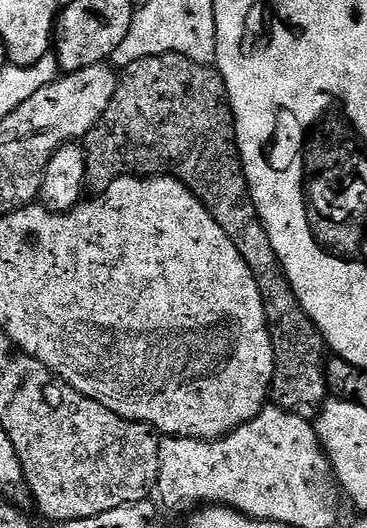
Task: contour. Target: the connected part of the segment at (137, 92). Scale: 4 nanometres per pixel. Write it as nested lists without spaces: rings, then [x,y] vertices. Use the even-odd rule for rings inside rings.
[[[157,54],[141,58],[126,65],[119,76],[119,88],[113,94],[105,114],[82,141],[85,156],[84,189],[98,194],[109,190],[113,182],[123,176],[174,176],[213,214],[213,218],[233,238],[233,246],[241,250],[241,258],[253,270],[257,286],[267,315],[267,325],[271,331],[271,341],[275,351],[275,373],[271,379],[270,399],[285,411],[303,417],[314,417],[327,403],[329,393],[325,378],[325,345],[323,335],[305,314],[293,286],[289,286],[283,267],[279,265],[277,254],[269,242],[269,234],[261,222],[251,201],[251,191],[245,178],[243,159],[239,156],[239,143],[235,137],[235,115],[231,113],[231,103],[227,97],[227,87],[219,69],[210,64],[198,64],[181,54]]]

